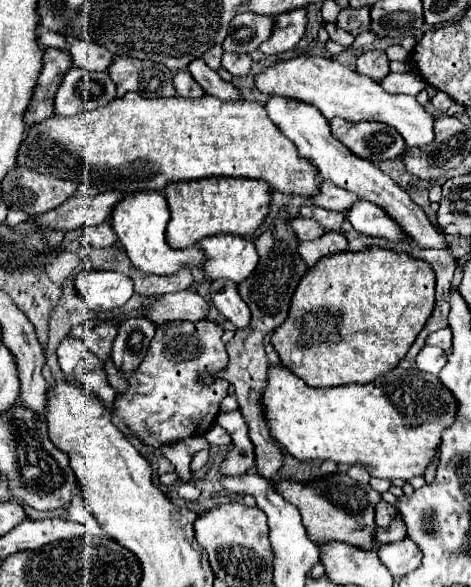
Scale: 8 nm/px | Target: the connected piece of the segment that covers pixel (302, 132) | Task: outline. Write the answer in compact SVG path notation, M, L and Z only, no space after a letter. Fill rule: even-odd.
M273 96L267 102L267 112L269 118L279 126L279 130L297 146L299 154L309 160L311 164L317 166L319 174L325 180L331 180L333 184L357 194L361 200L373 202L373 204L381 204L381 208L385 208L389 212L389 216L393 216L393 220L401 220L401 224L405 224L405 228L409 228L409 236L413 236L413 242L417 242L417 246L421 248L445 248L445 238L439 234L439 230L429 222L429 218L425 216L425 212L411 202L411 198L407 196L405 190L401 190L387 174L383 174L373 162L369 160L361 160L357 154L353 154L347 146L343 146L329 128L329 120L325 120L325 116L311 104L299 102L299 100L291 100L291 98L283 98L283 96Z

